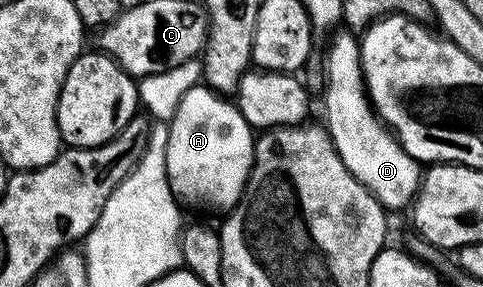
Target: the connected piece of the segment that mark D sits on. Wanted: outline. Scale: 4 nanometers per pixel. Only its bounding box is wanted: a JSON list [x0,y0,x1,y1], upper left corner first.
[323,29,423,208]

